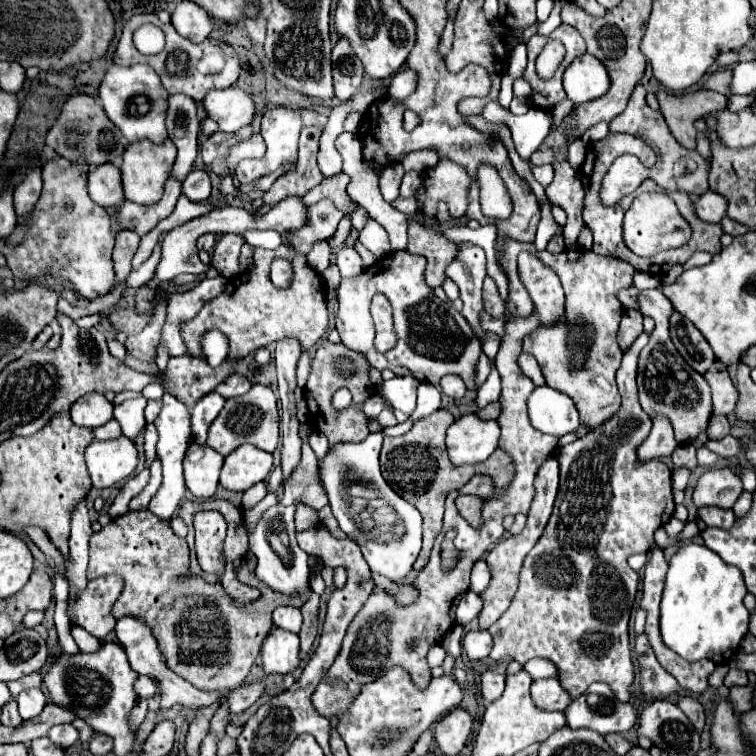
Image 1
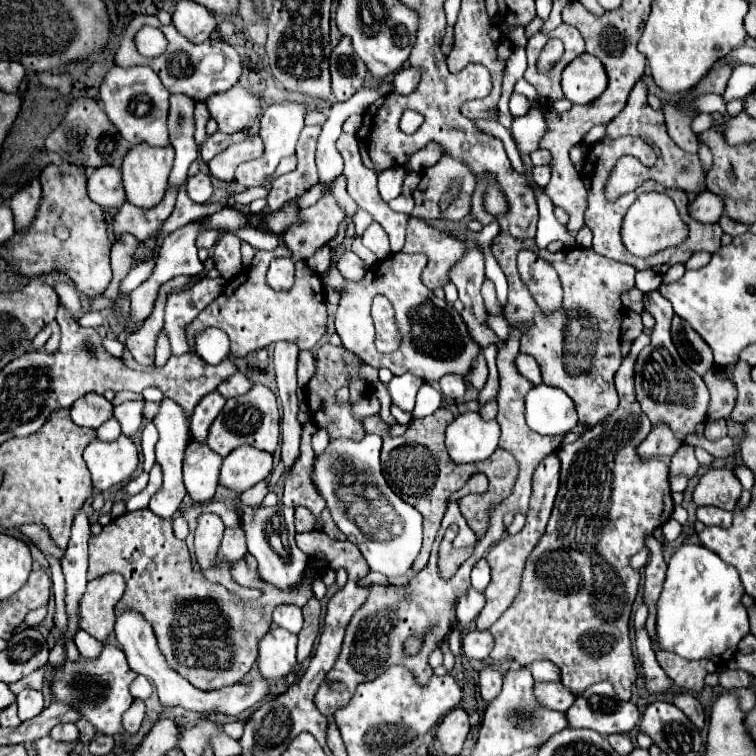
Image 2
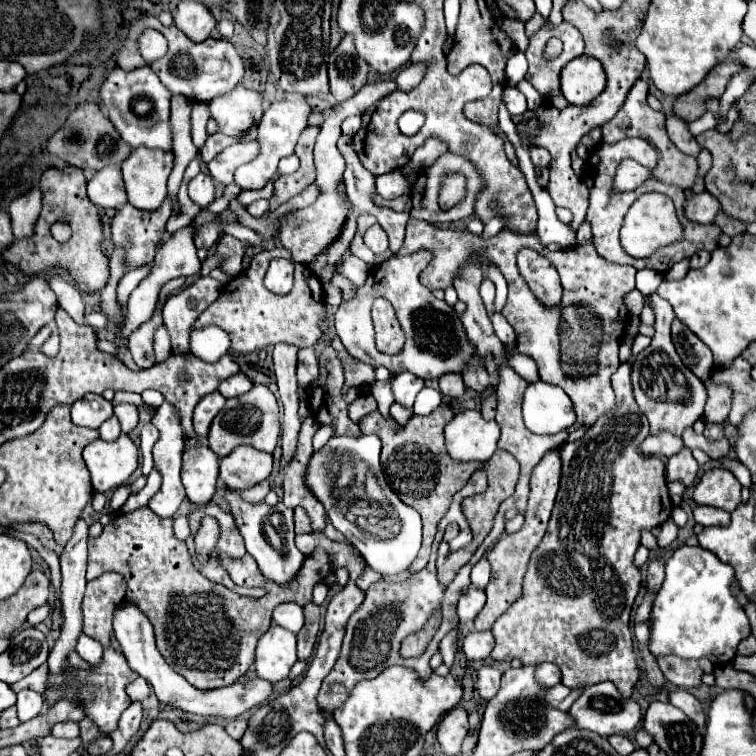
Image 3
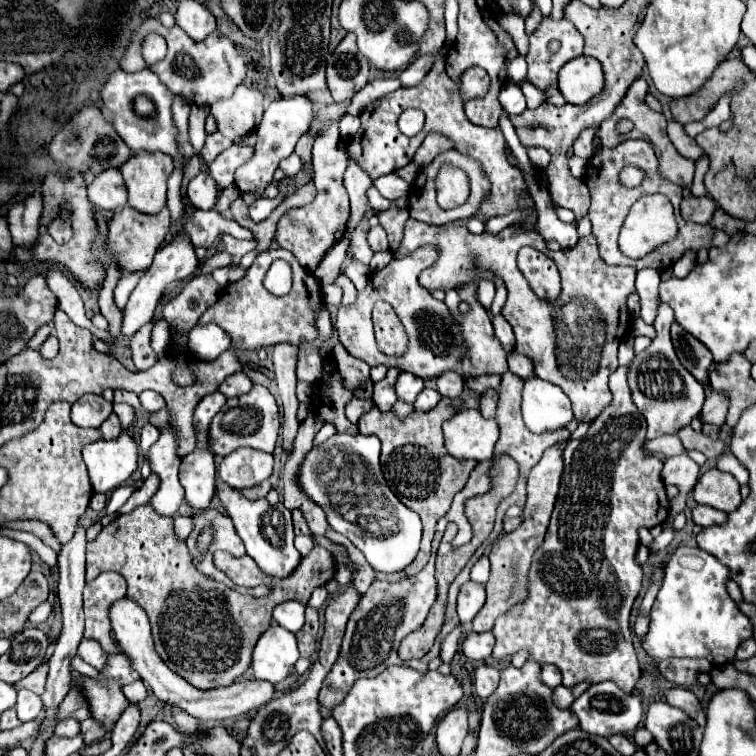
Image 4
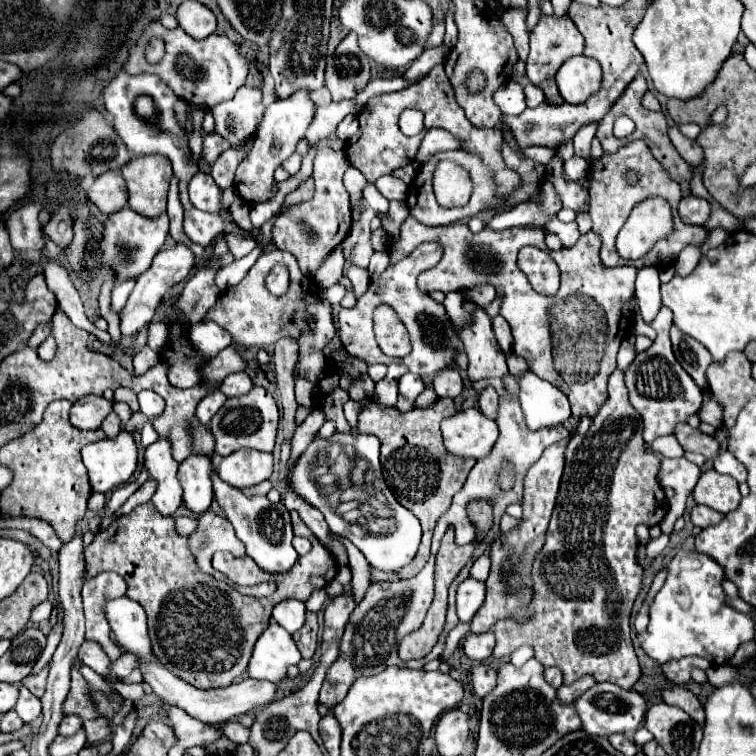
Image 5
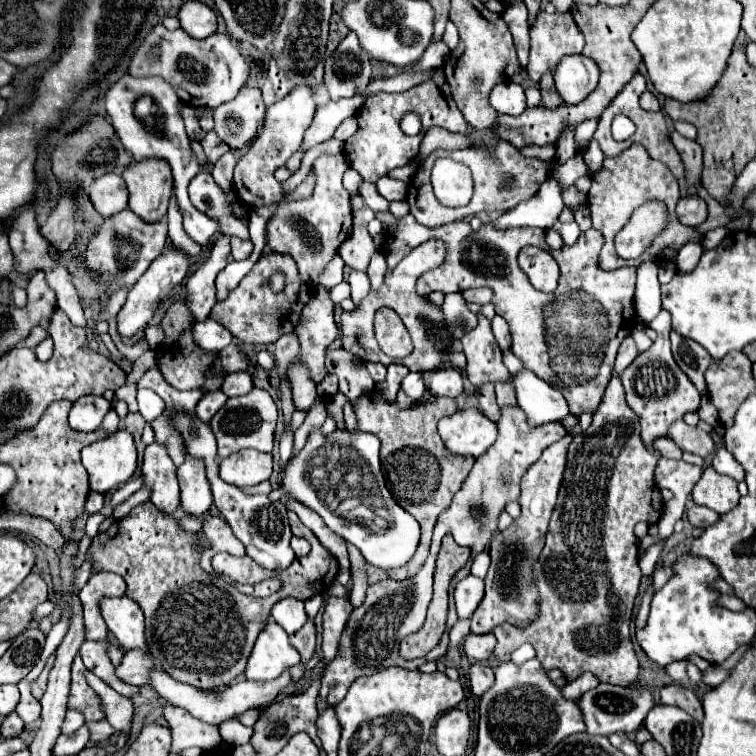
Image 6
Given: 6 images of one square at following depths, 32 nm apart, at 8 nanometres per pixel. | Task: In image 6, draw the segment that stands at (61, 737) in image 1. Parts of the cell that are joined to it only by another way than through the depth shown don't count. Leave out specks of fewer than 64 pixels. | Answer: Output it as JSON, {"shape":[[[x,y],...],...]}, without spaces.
{"shape":[[[70,708],[68,714],[66,714],[66,718],[64,718],[64,724],[62,724],[62,734],[74,734],[84,722],[86,722],[84,716],[78,710]]]}

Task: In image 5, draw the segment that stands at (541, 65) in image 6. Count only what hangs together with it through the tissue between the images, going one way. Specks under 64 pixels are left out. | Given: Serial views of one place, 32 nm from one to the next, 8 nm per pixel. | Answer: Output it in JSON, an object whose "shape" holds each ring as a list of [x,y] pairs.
{"shape":[[[540,14],[538,24],[534,26],[534,30],[530,32],[530,56],[526,62],[526,74],[530,78],[532,84],[540,86],[546,78],[554,78],[556,68],[560,68],[560,64],[574,56],[574,54],[582,54],[584,48],[584,36],[578,32],[578,28],[574,26],[574,22],[568,16],[546,16]]]}

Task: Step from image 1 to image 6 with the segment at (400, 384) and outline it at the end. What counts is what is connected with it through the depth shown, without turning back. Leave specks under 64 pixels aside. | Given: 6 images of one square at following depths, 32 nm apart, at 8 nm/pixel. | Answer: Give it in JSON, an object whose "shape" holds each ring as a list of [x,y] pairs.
{"shape":[[[410,372],[410,374],[404,378],[404,382],[402,382],[402,390],[404,390],[414,402],[420,400],[420,396],[426,392],[426,384],[424,384],[422,374]]]}

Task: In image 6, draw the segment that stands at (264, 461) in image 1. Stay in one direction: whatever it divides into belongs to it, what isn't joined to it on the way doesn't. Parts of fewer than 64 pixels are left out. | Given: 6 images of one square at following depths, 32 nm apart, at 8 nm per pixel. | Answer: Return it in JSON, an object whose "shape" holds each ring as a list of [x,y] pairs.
{"shape":[[[242,450],[220,460],[220,478],[238,488],[254,486],[268,480],[272,474],[272,454]]]}

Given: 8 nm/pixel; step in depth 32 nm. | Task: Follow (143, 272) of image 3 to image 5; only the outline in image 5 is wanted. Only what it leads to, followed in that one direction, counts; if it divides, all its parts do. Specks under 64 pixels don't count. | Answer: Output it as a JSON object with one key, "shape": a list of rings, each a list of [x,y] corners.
{"shape":[[[126,280],[126,282],[122,282],[122,284],[116,284],[116,288],[112,290],[112,302],[110,302],[112,312],[120,312],[120,310],[124,308],[126,298],[128,298],[128,294],[132,292],[134,284],[136,284],[134,280]]]}

